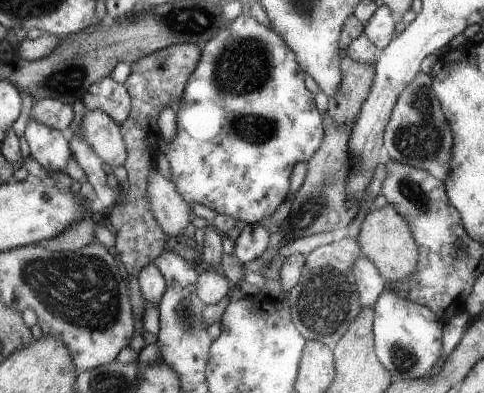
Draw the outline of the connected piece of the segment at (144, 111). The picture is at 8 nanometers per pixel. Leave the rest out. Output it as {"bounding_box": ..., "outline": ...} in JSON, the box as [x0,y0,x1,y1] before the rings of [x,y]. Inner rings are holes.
{"bounding_box":[110,42,203,277],"outline":[[[186,42],[155,51],[154,54],[140,58],[132,63],[133,72],[127,79],[126,87],[133,99],[131,114],[121,125],[129,156],[125,163],[128,184],[124,199],[111,210],[110,220],[116,231],[116,253],[121,263],[126,265],[132,277],[139,277],[140,272],[164,253],[168,234],[156,219],[153,205],[147,197],[149,180],[156,170],[158,141],[163,135],[159,126],[159,117],[168,106],[176,106],[175,99],[183,97],[191,75],[195,73],[203,48],[197,43]]]}

